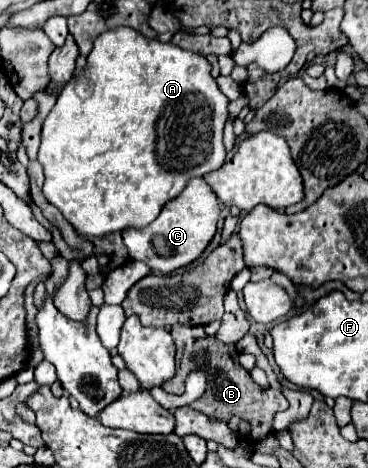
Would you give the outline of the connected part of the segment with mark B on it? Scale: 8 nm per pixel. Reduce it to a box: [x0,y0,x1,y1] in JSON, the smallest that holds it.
[163,326,289,452]

